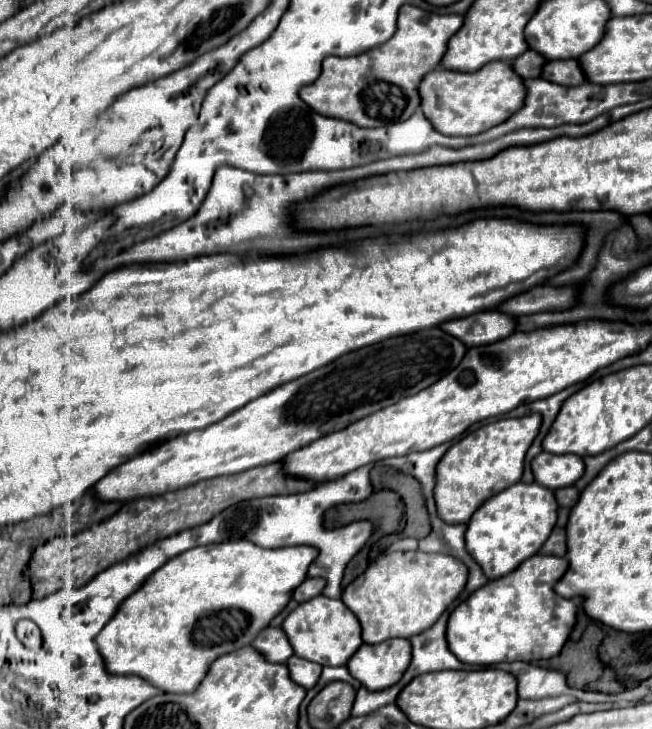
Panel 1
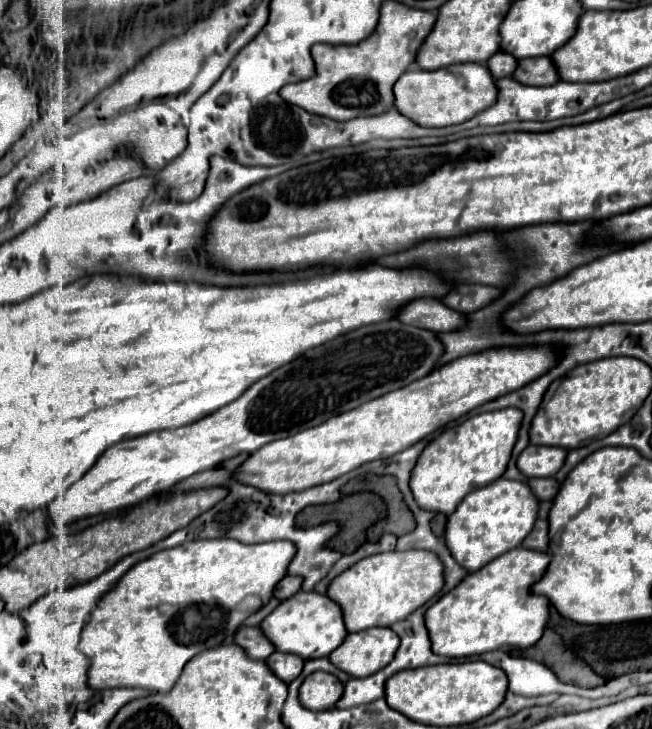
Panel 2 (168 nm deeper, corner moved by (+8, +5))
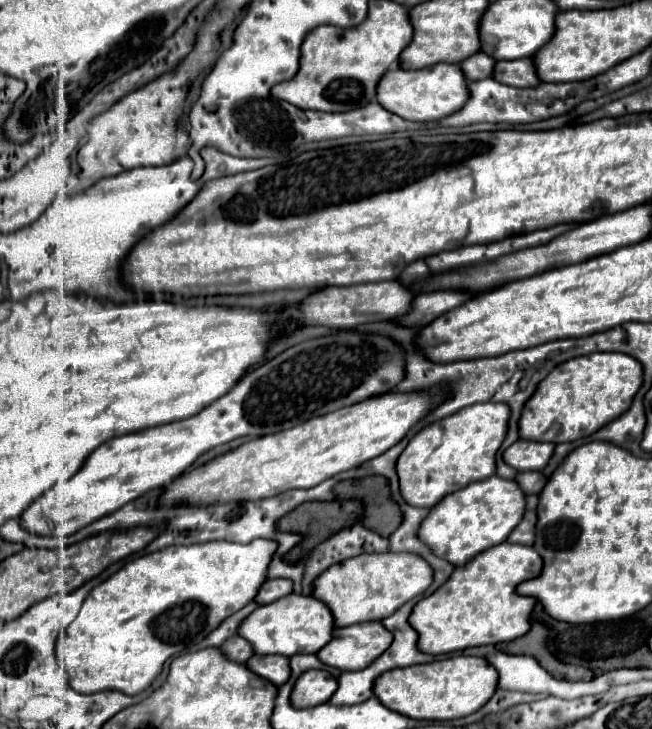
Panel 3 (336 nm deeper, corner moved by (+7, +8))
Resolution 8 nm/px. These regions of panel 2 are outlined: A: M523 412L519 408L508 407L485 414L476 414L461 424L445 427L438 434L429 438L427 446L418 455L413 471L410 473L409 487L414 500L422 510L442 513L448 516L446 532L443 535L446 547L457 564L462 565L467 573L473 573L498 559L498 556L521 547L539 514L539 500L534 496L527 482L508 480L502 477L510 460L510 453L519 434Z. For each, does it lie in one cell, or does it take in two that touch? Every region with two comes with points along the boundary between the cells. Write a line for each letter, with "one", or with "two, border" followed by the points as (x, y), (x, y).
A: two, border (501, 477), (470, 491), (447, 515)

